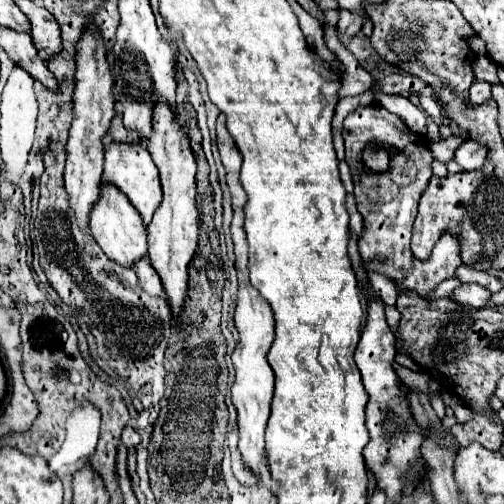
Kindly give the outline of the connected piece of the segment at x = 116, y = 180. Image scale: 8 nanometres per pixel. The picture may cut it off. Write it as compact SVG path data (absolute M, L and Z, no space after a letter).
M110 142L106 146L106 162L104 162L102 180L106 184L118 186L128 196L132 206L140 212L144 224L150 224L154 212L158 210L158 204L162 202L162 188L160 188L158 168L152 164L152 156L150 156L150 152L144 146L140 146L140 144L130 146L130 144Z

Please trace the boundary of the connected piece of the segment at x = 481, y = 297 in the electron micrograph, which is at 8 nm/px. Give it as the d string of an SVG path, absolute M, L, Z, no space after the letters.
M464 284L462 288L454 290L452 298L458 300L460 304L470 304L474 308L484 308L490 300L490 290L486 290L480 284Z

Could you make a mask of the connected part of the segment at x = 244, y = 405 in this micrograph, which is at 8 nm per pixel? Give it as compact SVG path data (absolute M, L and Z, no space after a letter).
M218 116L216 124L216 136L218 136L218 152L222 158L222 164L226 168L226 182L232 194L232 208L234 208L234 218L232 218L232 242L234 242L234 254L236 254L236 272L238 272L238 298L236 298L236 310L234 310L234 324L240 334L240 340L232 352L232 364L236 370L236 378L232 384L232 404L238 412L238 430L240 430L240 442L238 450L244 456L244 462L258 474L258 466L264 452L264 430L266 422L270 416L270 402L272 402L272 392L274 392L274 372L266 360L270 344L274 342L274 312L266 304L266 300L260 296L260 292L248 282L248 244L246 244L246 232L244 232L244 204L246 204L246 192L240 188L238 174L240 174L240 164L242 164L242 154L238 152L234 140L230 138L226 130L226 116Z

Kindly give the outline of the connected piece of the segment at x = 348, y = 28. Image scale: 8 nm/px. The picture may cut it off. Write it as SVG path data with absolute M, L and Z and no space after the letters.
M340 8L340 20L338 20L338 30L340 32L344 32L348 36L354 36L354 34L360 32L362 24L364 24L364 18L360 14L354 14L350 10Z

